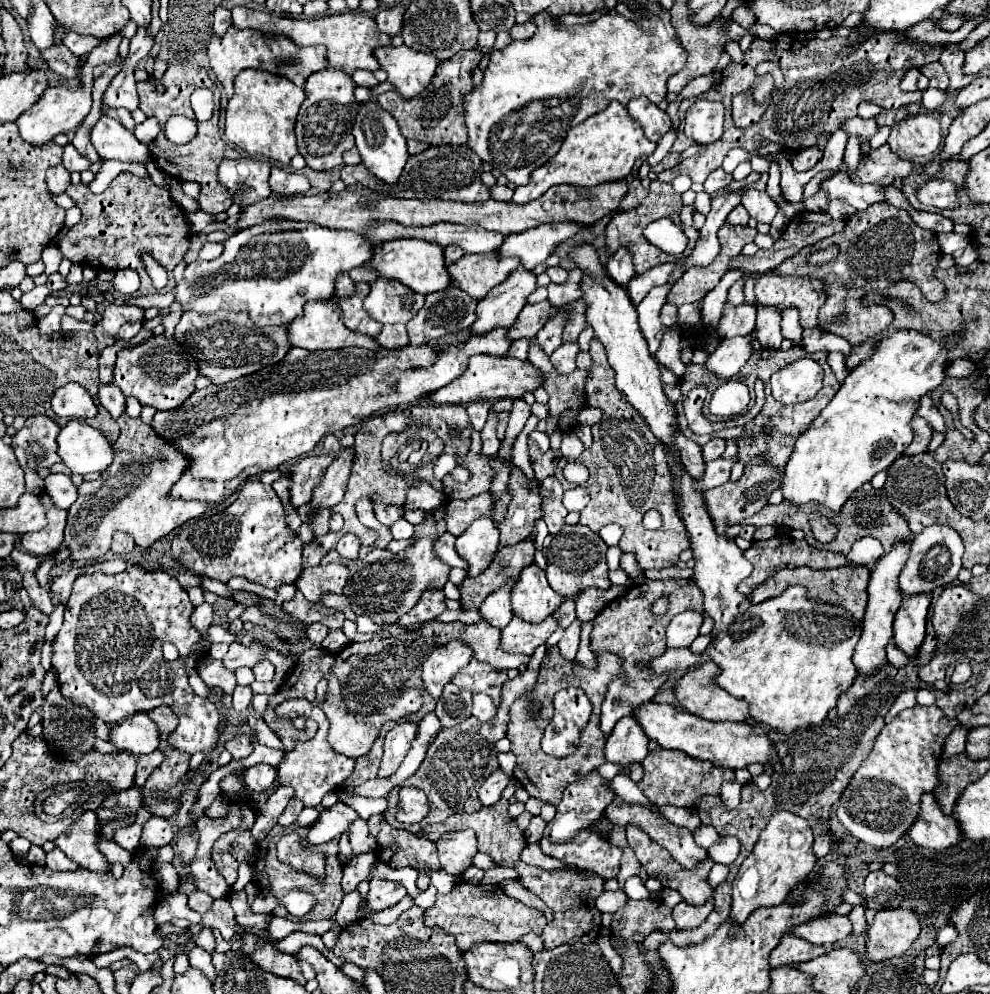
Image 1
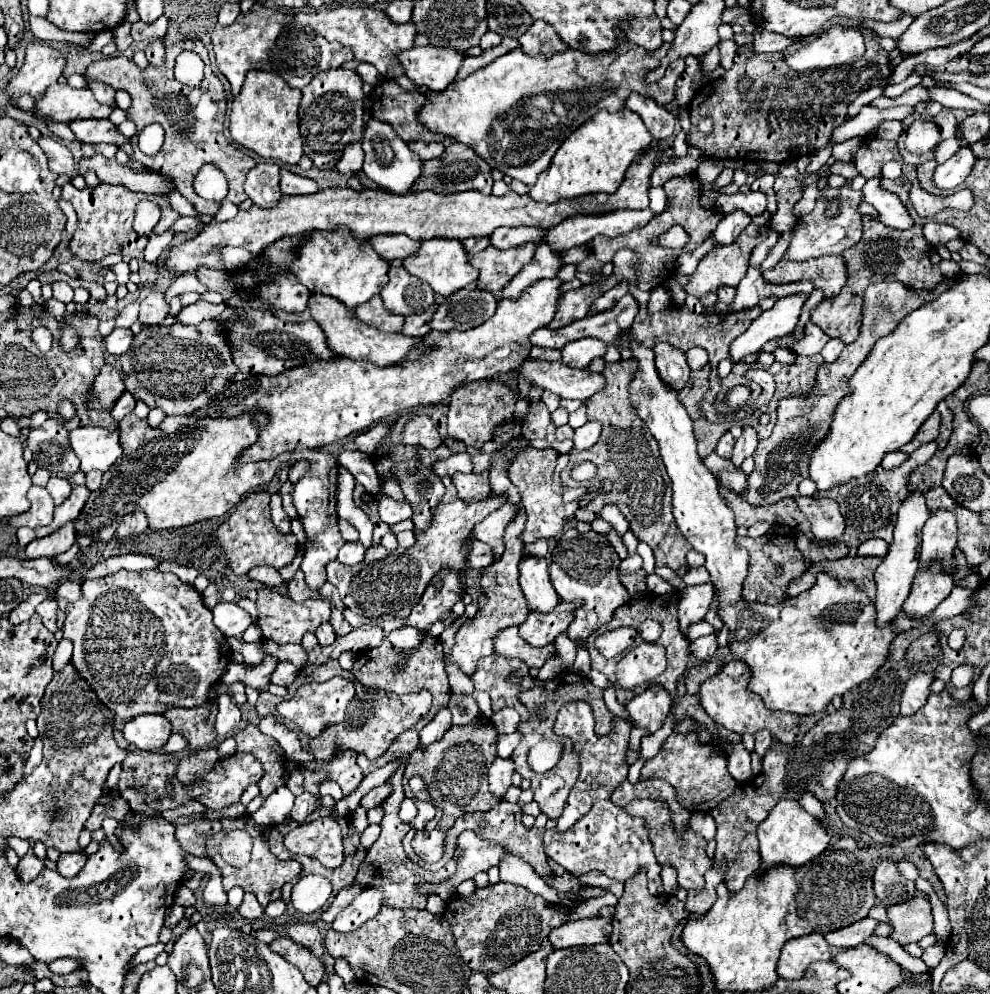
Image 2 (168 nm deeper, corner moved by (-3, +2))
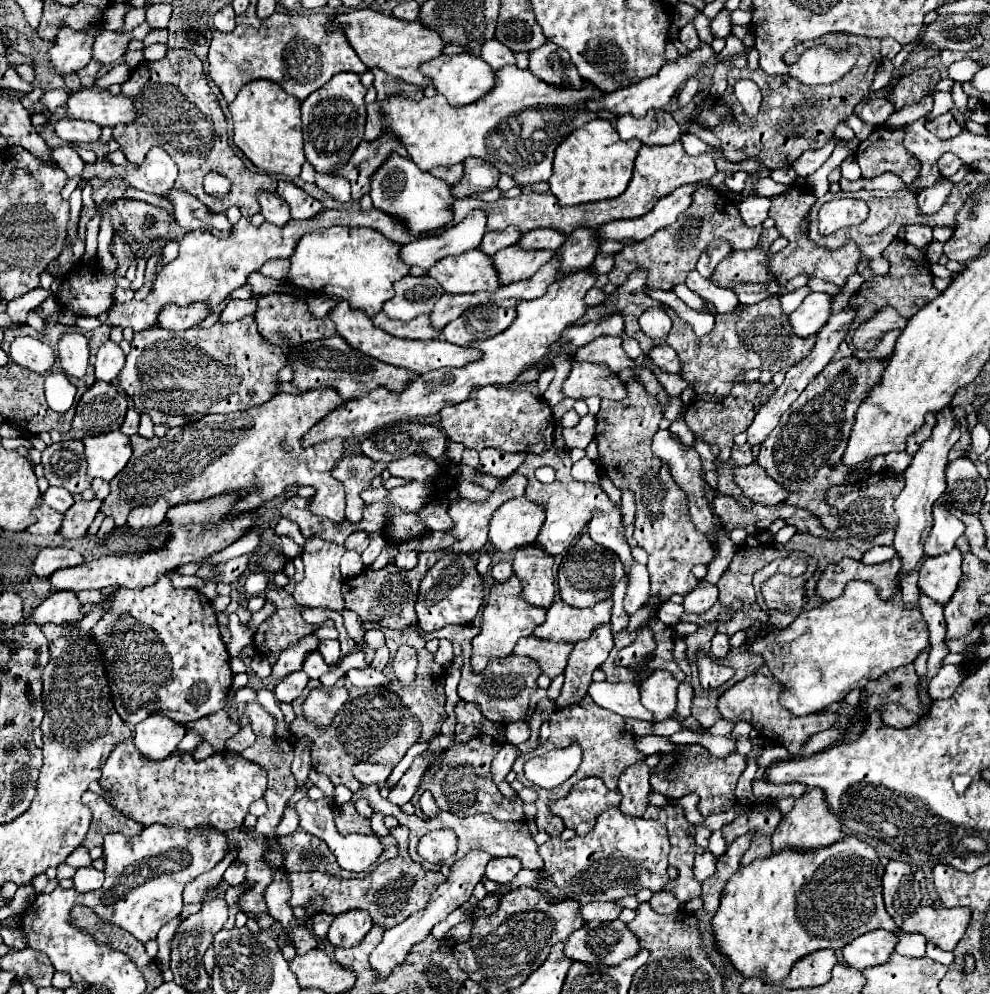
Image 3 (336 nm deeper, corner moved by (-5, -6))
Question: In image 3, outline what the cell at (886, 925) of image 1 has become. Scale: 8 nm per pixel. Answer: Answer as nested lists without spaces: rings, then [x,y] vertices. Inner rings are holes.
[[[923,905],[919,907],[913,915],[909,915],[903,923],[903,931],[915,931],[925,935],[927,941],[935,943],[939,949],[953,951],[957,941],[967,929],[967,923],[971,919],[971,913],[967,907],[955,907],[955,909],[945,909],[945,907],[929,907]]]

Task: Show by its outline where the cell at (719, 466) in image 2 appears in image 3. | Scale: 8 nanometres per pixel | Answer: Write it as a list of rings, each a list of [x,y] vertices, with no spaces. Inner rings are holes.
[[[751,463],[747,467],[735,467],[733,481],[741,487],[743,495],[753,503],[779,505],[787,497],[787,491],[775,485],[775,481],[767,477],[767,473],[757,463]]]

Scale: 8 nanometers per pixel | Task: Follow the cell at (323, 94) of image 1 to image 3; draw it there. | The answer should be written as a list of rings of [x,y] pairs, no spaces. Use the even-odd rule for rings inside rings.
[[[339,73],[301,103],[305,155],[317,173],[335,173],[343,163],[347,163],[347,159],[351,159],[351,151],[355,151],[363,139],[365,93],[367,89],[361,85],[359,75]]]

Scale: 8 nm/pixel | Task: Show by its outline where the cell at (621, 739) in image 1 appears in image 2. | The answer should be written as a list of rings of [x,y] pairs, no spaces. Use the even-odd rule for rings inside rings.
[[[651,685],[649,689],[645,689],[641,695],[633,697],[627,705],[627,711],[631,715],[631,719],[635,721],[635,727],[643,727],[649,729],[651,733],[655,733],[665,717],[671,711],[671,693],[659,685]]]

